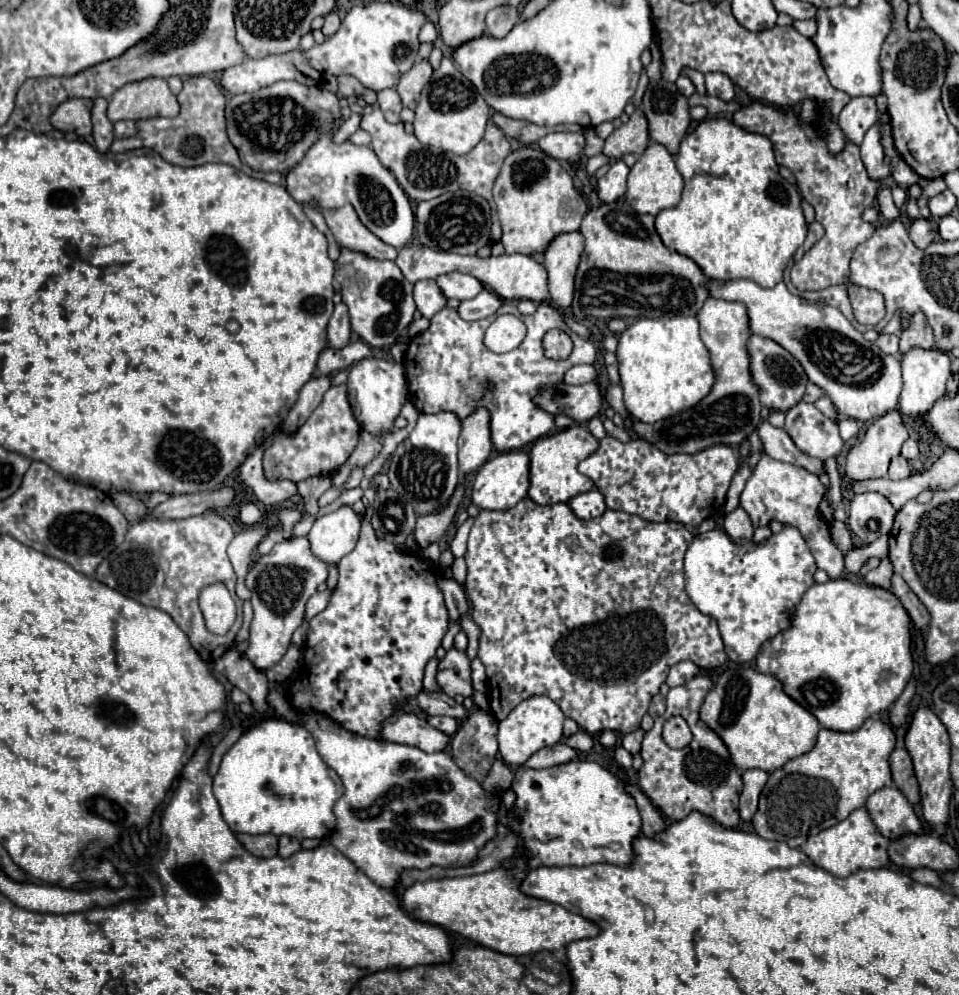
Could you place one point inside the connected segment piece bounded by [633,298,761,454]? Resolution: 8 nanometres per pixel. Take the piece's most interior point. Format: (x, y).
(730, 413)

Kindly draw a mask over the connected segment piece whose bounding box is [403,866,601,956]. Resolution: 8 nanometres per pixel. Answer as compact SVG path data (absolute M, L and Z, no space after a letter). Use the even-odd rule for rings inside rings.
M495 868L491 872L473 874L473 876L457 876L457 878L441 878L441 880L427 880L415 882L403 894L403 908L407 914L421 922L429 922L441 926L447 932L457 932L481 946L487 946L501 954L511 956L525 956L535 954L539 950L559 950L567 944L583 938L593 938L601 930L595 922L583 918L581 914L573 914L559 904L551 904L547 900L539 900L521 892L521 882L525 880L527 872L521 868Z

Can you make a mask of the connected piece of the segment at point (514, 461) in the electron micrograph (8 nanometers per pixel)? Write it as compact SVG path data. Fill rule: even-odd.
M523 450L501 452L495 458L487 460L473 482L473 504L477 504L481 510L507 510L515 506L519 500L527 496L529 468L531 468L531 458Z

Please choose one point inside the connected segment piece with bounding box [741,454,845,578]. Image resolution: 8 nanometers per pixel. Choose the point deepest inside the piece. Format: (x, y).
(777, 491)

